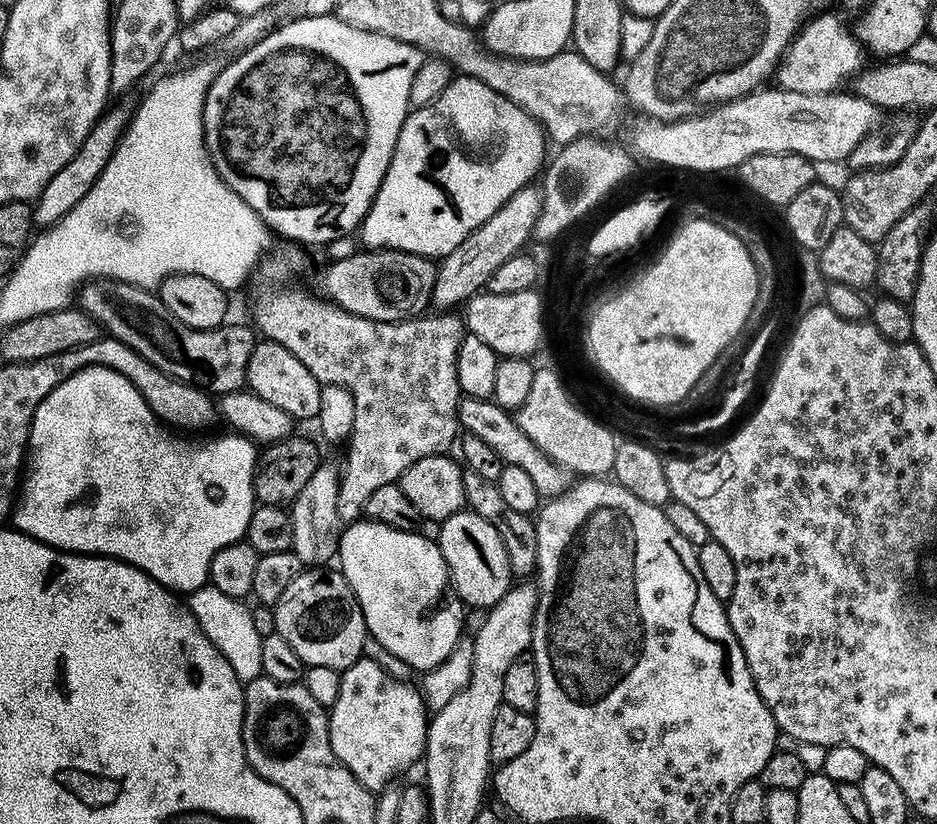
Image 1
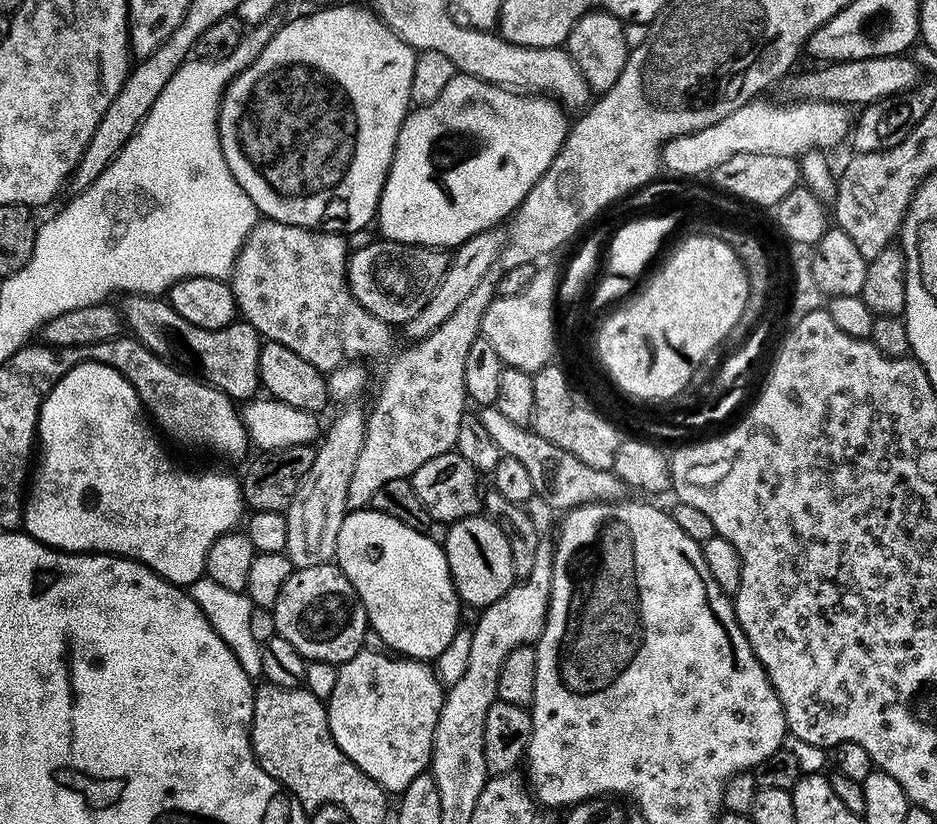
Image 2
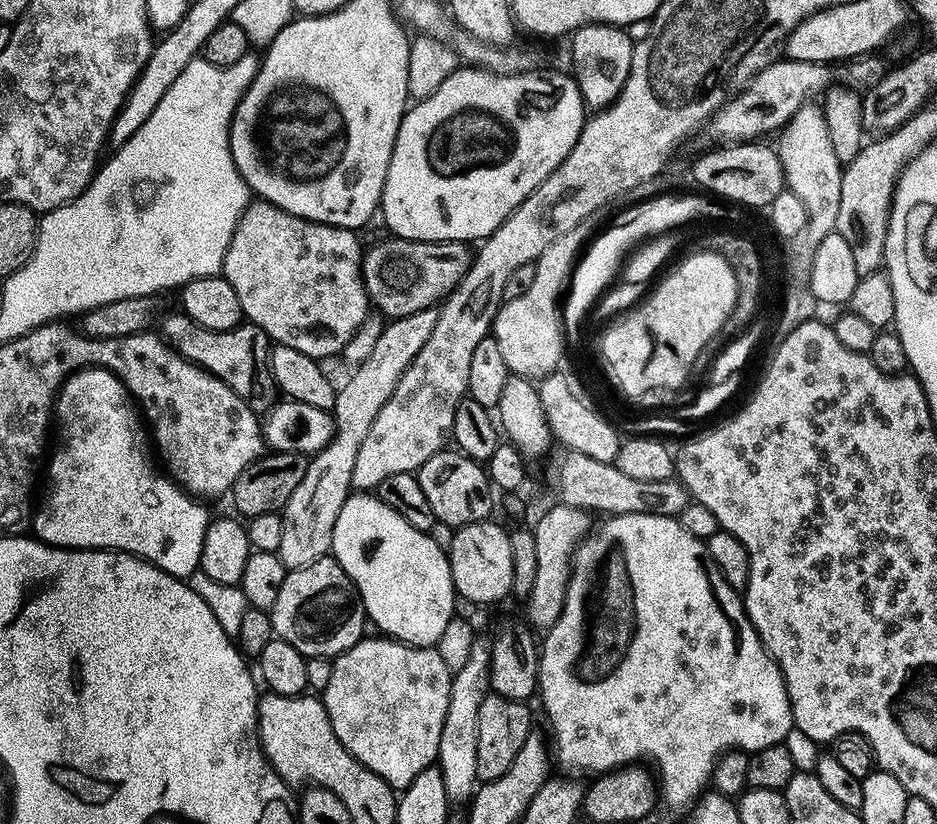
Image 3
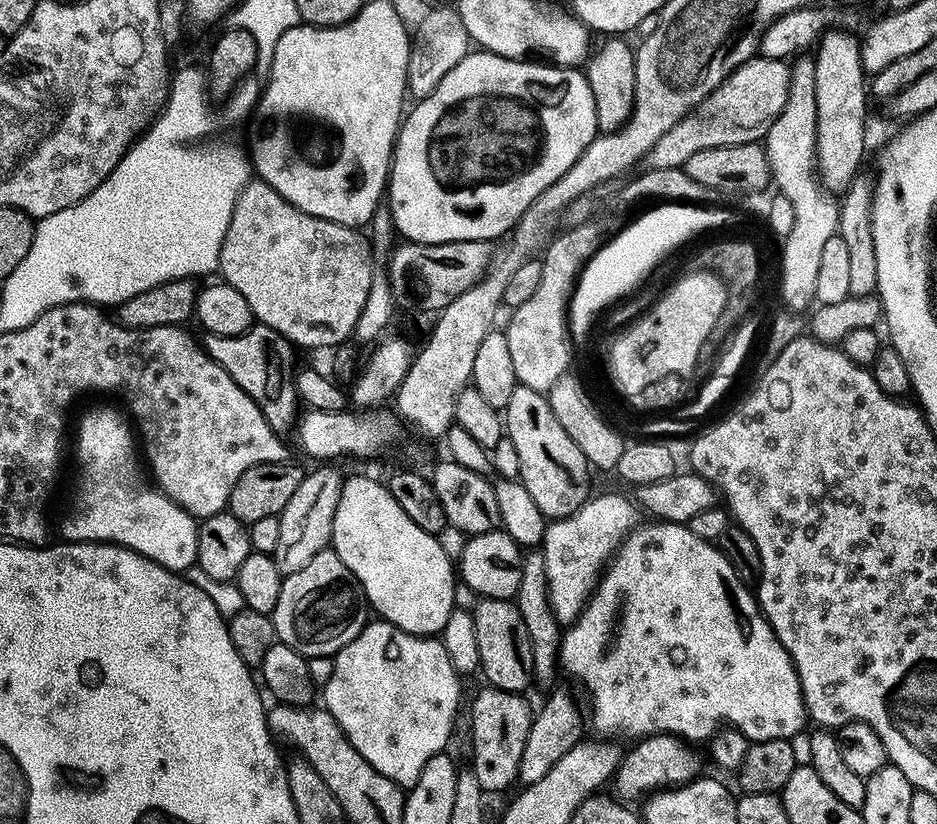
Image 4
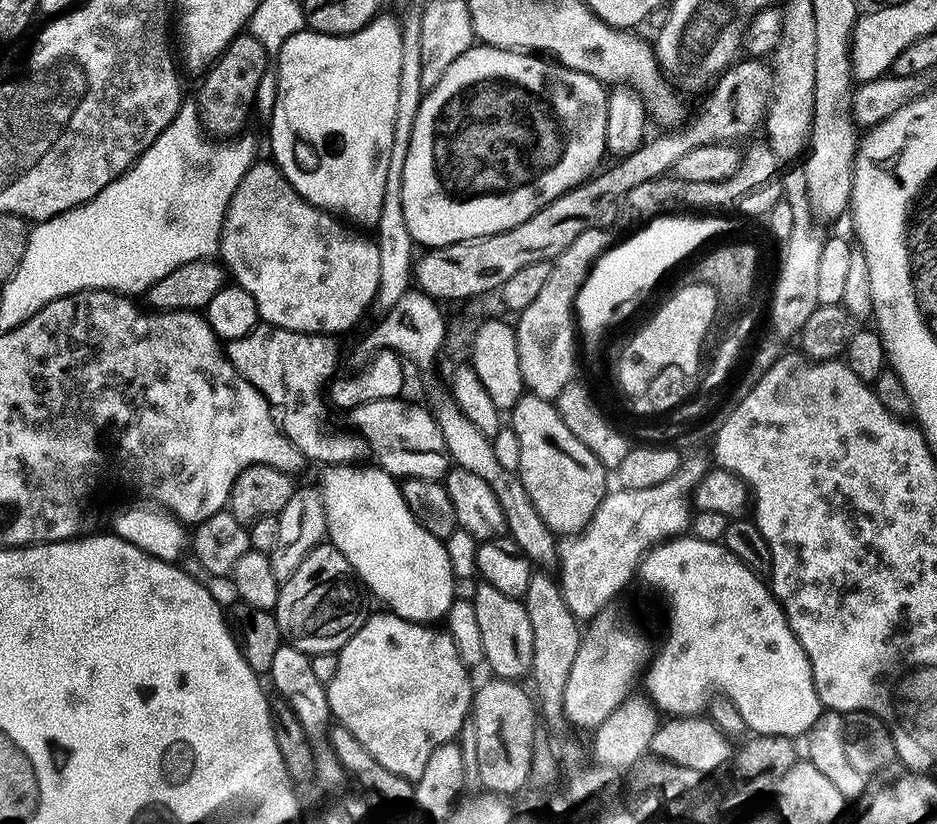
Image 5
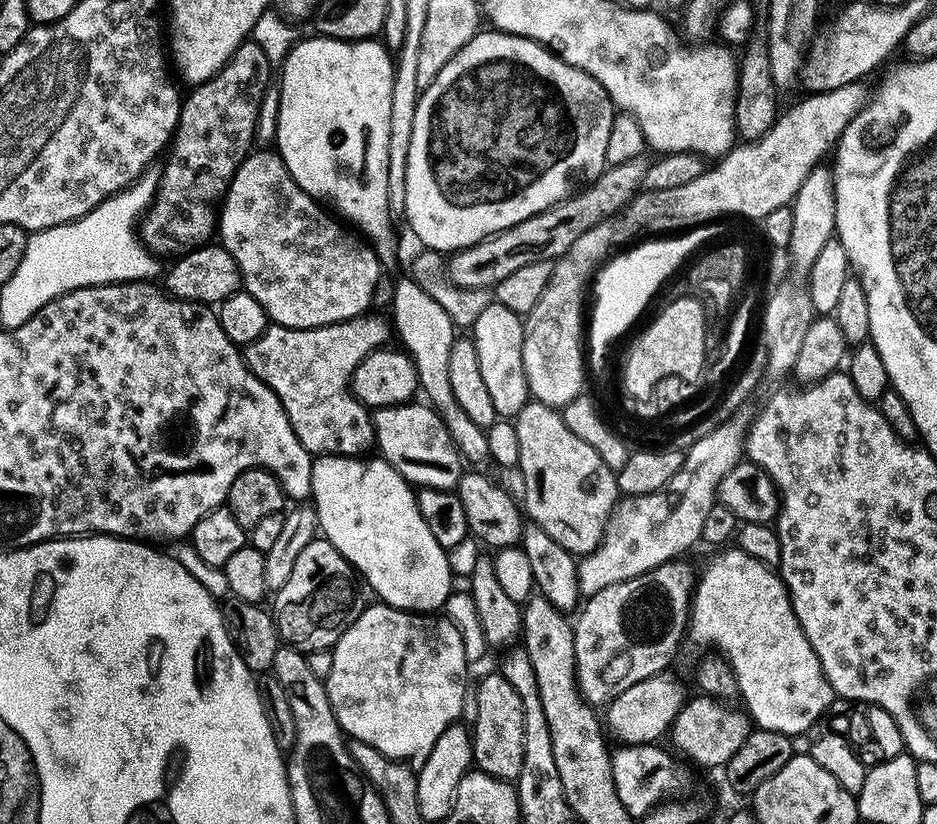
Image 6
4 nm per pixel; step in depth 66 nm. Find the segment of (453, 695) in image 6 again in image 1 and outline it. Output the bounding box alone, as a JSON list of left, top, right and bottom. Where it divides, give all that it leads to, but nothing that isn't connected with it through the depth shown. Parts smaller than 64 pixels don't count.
[328,658,430,794]

